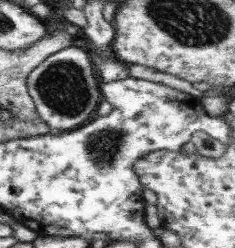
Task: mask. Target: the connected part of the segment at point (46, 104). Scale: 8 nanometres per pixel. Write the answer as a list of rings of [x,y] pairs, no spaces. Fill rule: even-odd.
[[[70,46],[46,58],[27,78],[28,93],[35,103],[37,116],[50,128],[72,131],[82,127],[94,117],[97,106],[102,102],[100,79],[94,64],[84,50]]]

